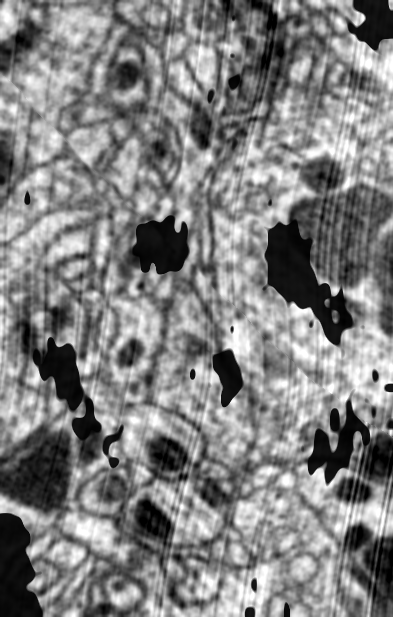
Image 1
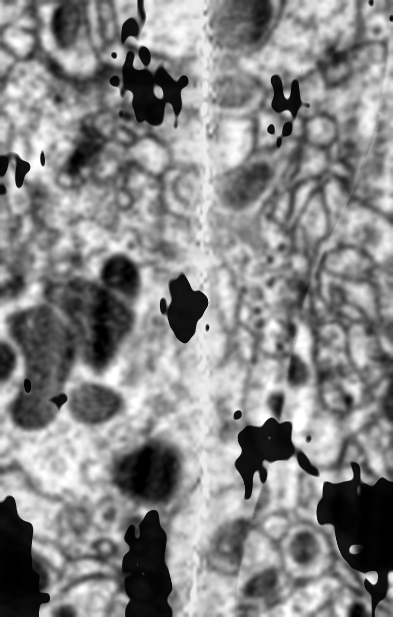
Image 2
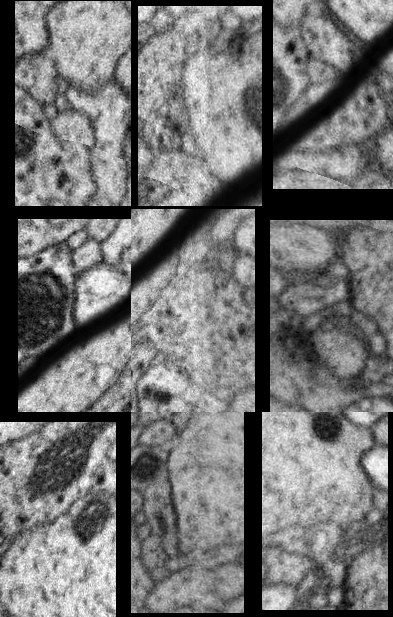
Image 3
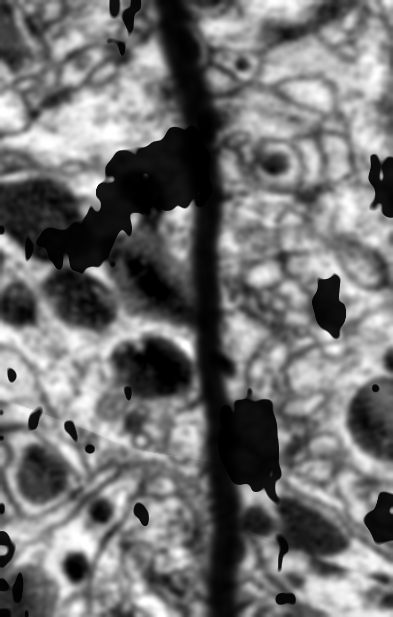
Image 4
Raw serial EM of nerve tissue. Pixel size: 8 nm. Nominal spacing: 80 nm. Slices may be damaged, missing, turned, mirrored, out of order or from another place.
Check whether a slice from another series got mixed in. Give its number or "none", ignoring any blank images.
3

